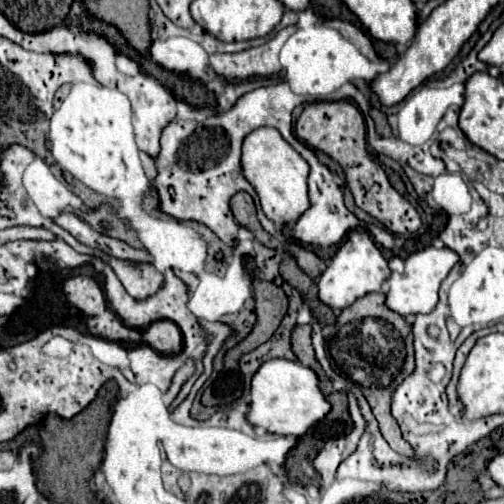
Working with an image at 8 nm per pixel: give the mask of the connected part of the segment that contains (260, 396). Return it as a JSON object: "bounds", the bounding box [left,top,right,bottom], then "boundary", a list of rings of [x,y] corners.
{"bounds":[246,359,332,435],"boundary":[[[270,359],[260,365],[252,377],[252,403],[246,413],[250,425],[258,425],[278,435],[304,435],[312,425],[322,421],[330,413],[332,405],[320,391],[318,375],[300,361]]]}

